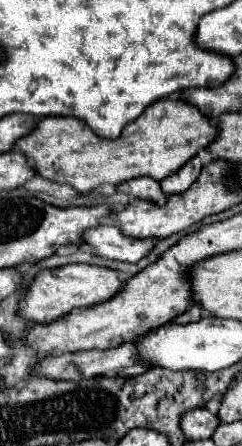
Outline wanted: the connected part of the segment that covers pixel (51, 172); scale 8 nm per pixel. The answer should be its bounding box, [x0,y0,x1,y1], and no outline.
[16,100,216,194]

